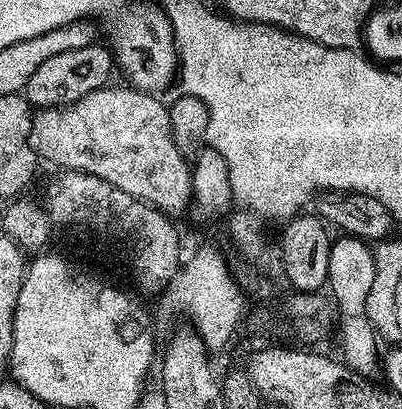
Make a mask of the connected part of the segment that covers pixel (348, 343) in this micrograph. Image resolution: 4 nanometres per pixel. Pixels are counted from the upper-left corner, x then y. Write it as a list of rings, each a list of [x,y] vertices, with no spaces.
[[[341,235],[336,238],[331,247],[331,259],[329,260],[329,279],[327,284],[338,299],[340,310],[339,322],[337,325],[337,337],[339,333],[339,343],[341,345],[340,356],[344,364],[362,375],[372,374],[376,363],[379,363],[379,353],[377,357],[376,330],[370,324],[365,314],[365,304],[367,295],[371,293],[371,283],[375,283],[375,259],[373,249],[359,237]]]

